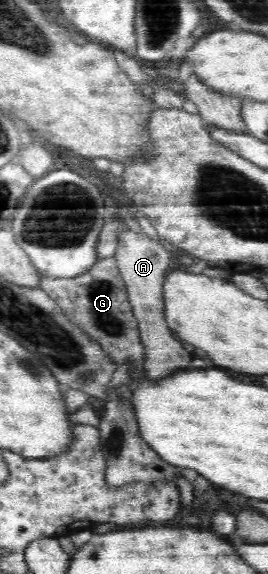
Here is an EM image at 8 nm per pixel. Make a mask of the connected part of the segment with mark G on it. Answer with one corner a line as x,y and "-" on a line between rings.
115,256
99,259
86,273
77,277
43,276
41,290
55,301
69,322
100,346
115,367
127,365
129,377
132,379
144,377
144,348
129,302
127,285
121,276

